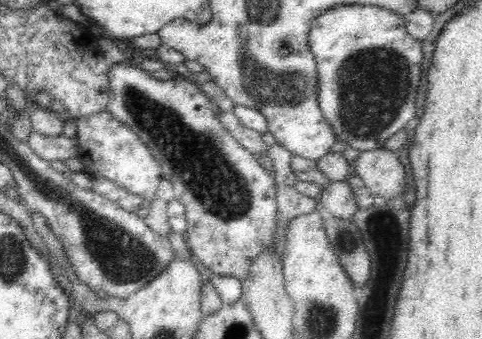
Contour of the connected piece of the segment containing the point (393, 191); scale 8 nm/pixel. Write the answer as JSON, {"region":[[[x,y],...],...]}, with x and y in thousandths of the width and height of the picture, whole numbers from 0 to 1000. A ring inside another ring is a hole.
{"region":[[[761,442],[745,451],[728,481],[728,513],[745,522],[766,563],[801,590],[828,581],[842,540],[838,487],[817,442]]]}

